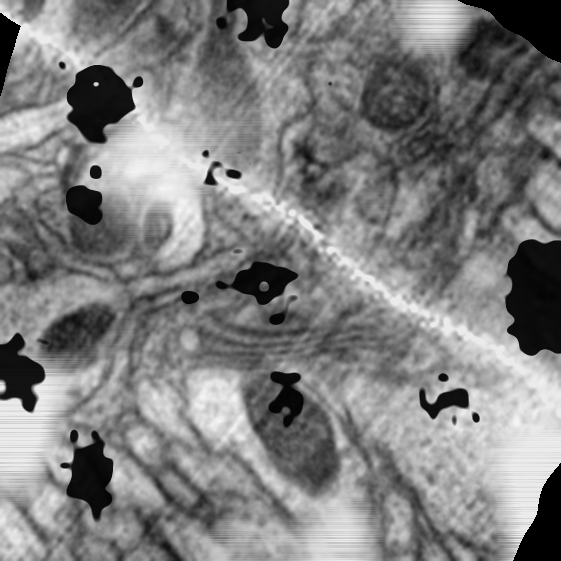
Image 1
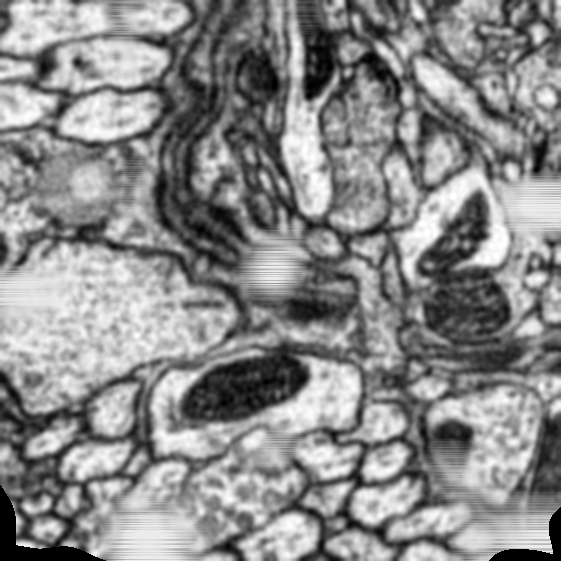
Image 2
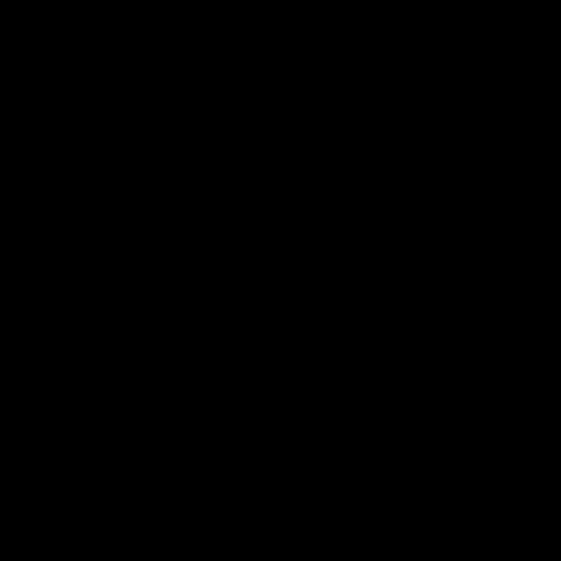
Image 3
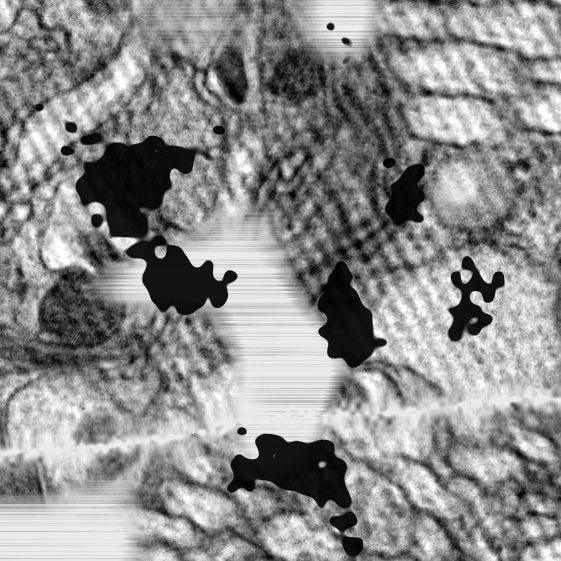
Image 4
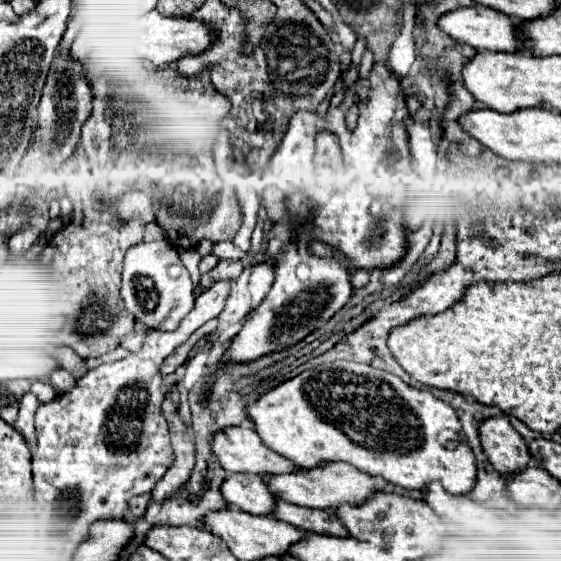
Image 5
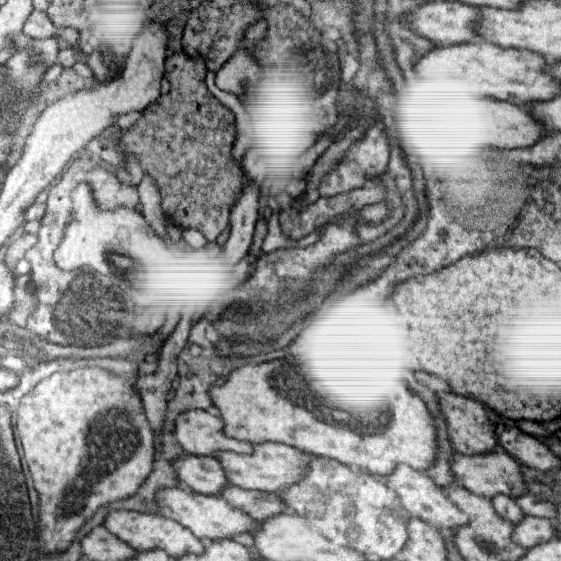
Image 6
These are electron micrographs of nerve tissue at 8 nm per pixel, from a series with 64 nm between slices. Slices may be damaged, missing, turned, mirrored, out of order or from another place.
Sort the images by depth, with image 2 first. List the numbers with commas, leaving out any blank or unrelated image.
2, 4, 6, 1, 5

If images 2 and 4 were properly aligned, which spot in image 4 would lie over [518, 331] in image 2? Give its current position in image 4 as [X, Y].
[30, 332]

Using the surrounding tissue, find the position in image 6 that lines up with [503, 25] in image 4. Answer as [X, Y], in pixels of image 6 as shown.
[515, 24]

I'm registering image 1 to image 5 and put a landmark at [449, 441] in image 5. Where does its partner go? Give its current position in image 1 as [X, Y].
[356, 504]

